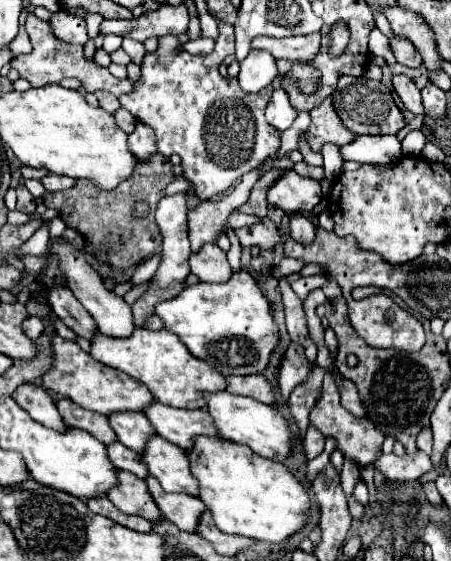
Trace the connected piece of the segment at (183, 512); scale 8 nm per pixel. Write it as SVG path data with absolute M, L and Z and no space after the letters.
M147 476L145 482L147 482L149 494L153 496L161 514L167 520L171 520L175 526L179 526L181 530L195 532L197 518L205 510L203 502L191 494L169 494L169 492L165 492L155 476Z

